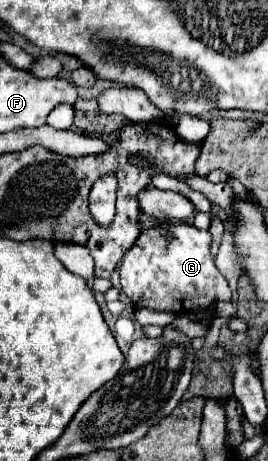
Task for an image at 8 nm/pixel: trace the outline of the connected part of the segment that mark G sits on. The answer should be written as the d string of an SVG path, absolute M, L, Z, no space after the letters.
M161 222L143 230L137 242L123 254L119 268L121 288L133 308L165 310L187 314L195 308L213 306L215 302L231 300L231 290L225 276L217 270L209 252L211 234L191 224Z

